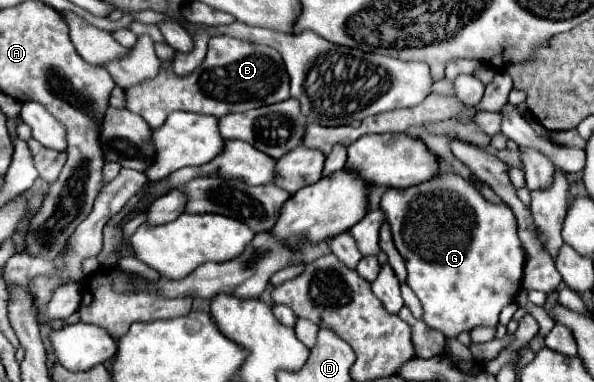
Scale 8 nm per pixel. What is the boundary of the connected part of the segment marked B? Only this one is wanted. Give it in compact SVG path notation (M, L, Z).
M216 36L208 42L206 60L190 76L176 76L170 68L170 62L164 62L158 78L126 90L126 108L142 116L150 128L158 128L166 116L176 110L220 118L230 112L246 112L282 102L290 98L288 88L290 80L278 50L232 36Z

